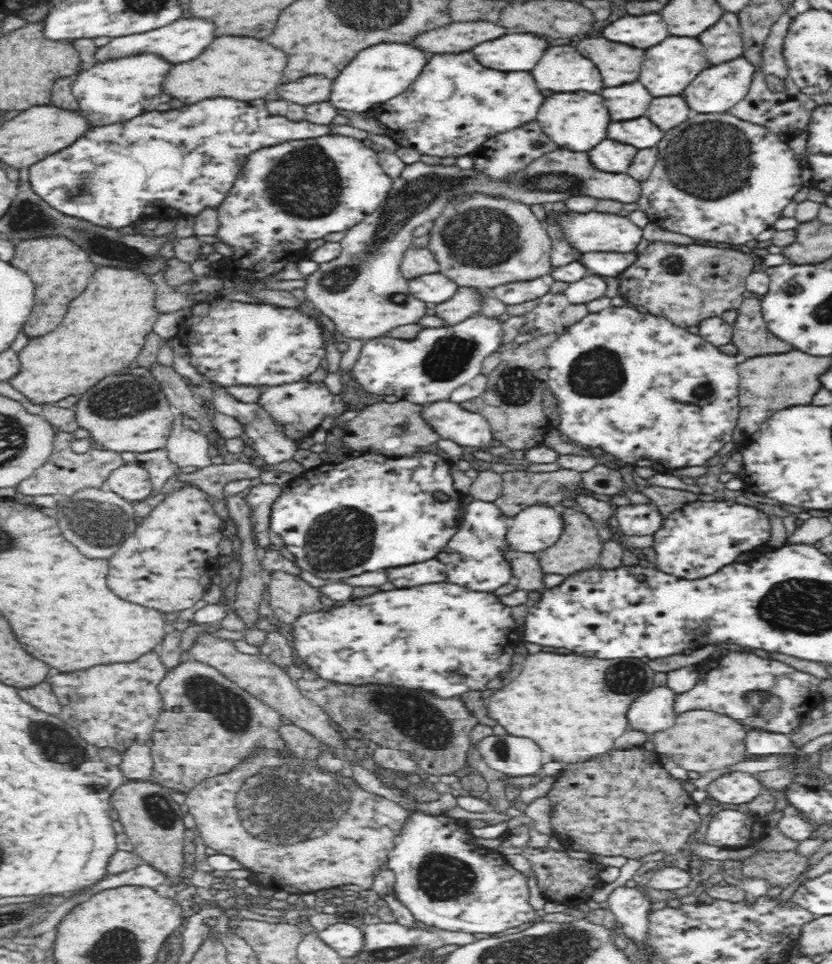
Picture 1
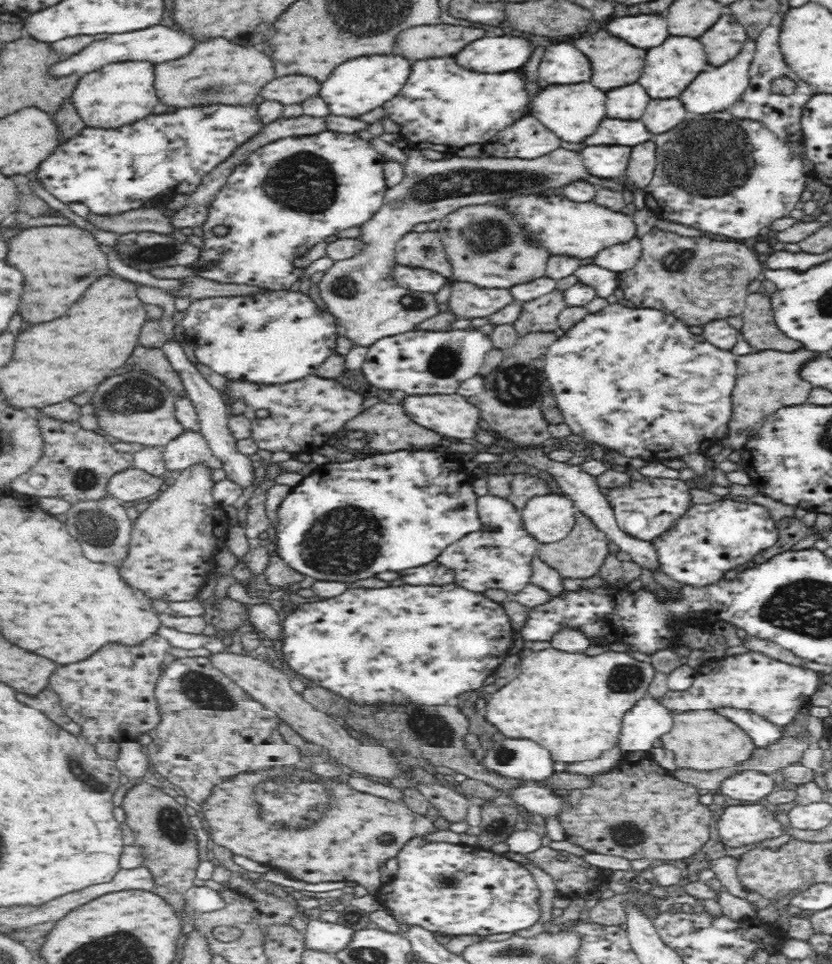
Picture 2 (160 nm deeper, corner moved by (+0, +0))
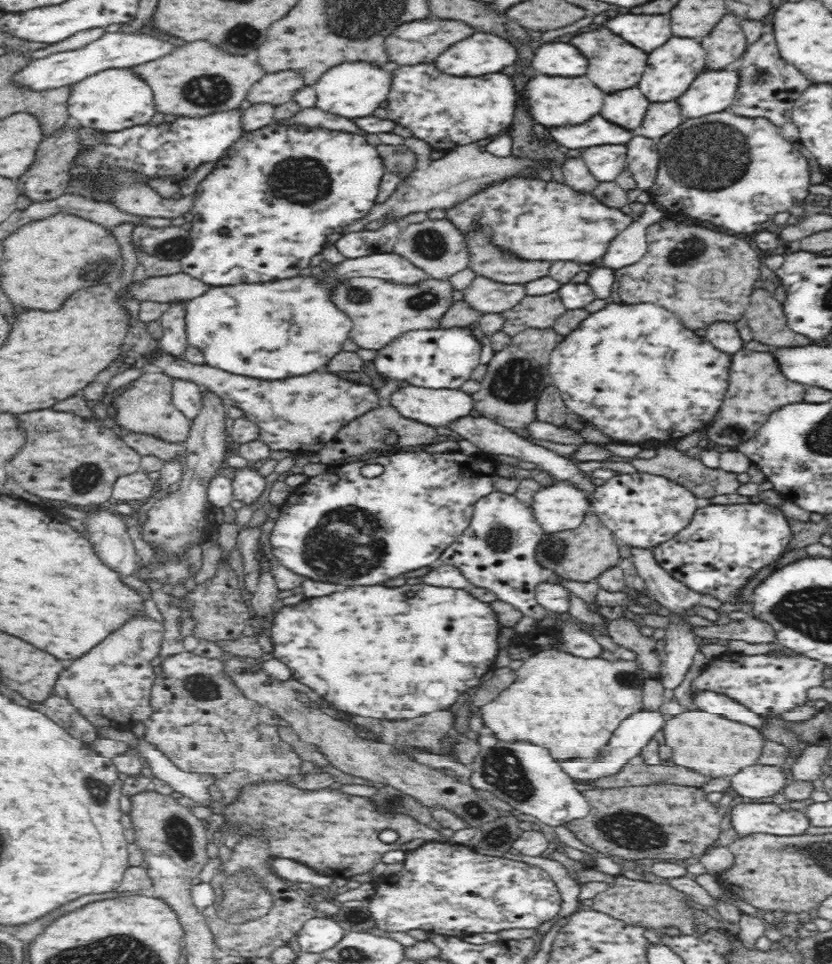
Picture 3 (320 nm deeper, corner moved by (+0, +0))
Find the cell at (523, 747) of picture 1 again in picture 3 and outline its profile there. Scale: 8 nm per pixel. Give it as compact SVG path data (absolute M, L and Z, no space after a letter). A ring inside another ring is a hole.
M498 740L494 748L481 747L470 768L470 785L493 793L524 814L535 816L552 828L564 826L589 813L589 802L573 779L561 767L559 760L550 758L550 752L530 742Z

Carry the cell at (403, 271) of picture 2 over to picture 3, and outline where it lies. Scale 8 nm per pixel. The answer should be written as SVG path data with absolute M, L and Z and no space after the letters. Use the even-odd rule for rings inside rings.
M370 254L344 260L324 273L323 279L296 276L266 284L213 287L185 303L187 343L200 350L207 365L236 375L260 380L284 380L304 376L342 350L342 340L352 328L349 317L329 299L332 280L370 276L394 284L420 284L431 276L423 268L397 254ZM328 340L328 342L314 342Z

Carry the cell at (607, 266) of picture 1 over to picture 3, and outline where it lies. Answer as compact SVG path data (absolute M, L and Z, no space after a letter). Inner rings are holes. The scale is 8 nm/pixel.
M654 202L645 203L644 211L638 219L612 240L598 262L602 262L604 266L612 270L620 270L620 268L636 264L647 252L647 226L662 220L664 214L664 210Z

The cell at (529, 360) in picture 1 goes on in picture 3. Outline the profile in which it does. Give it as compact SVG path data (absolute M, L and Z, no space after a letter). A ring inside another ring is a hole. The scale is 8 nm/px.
M527 328L512 337L508 348L494 352L478 392L471 395L476 412L496 420L496 424L502 424L510 431L527 430L529 425L536 424L536 402L544 389L551 385L547 369L549 354L560 340L562 335L553 328Z

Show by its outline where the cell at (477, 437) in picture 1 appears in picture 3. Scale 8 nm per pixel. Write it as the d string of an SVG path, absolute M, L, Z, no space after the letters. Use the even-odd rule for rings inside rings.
M407 385L392 394L392 404L404 418L428 424L432 428L448 428L474 410L472 396L461 389L436 390Z

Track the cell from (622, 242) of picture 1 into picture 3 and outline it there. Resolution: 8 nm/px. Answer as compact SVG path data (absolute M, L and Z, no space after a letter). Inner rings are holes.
M510 180L479 192L464 203L446 210L445 214L462 234L474 225L490 225L500 247L510 248L526 260L552 262L594 262L606 252L612 240L634 222L620 209L602 204L593 195L570 192L562 184L540 180Z

